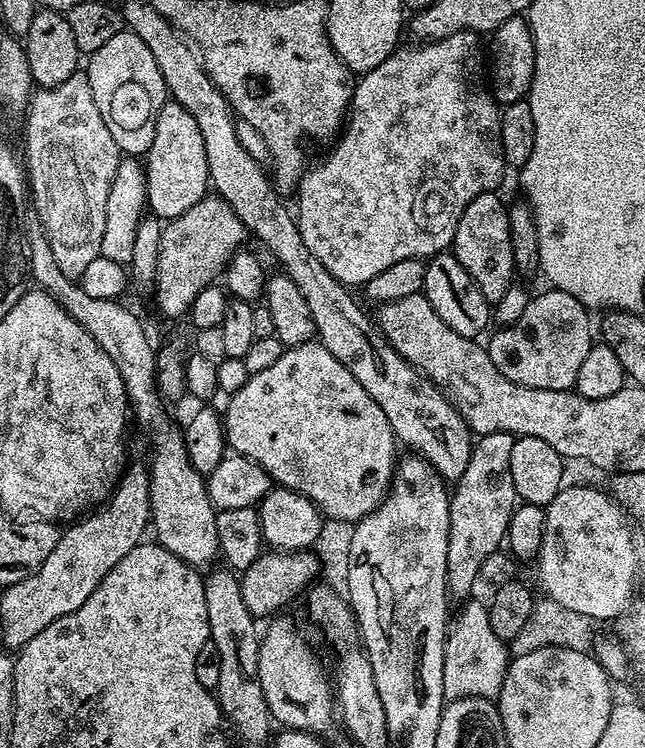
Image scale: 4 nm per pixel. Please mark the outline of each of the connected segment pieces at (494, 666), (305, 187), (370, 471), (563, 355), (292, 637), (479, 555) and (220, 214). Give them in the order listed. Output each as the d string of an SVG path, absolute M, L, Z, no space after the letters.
M465 601L460 612L453 615L444 641L443 692L447 701L478 696L495 699L508 672L510 650L492 630L487 605L470 601Z
M455 32L441 40L417 43L415 45L417 48L400 46L390 58L386 58L386 62L382 62L382 66L363 73L355 81L350 115L346 120L347 131L331 145L333 148L325 154L324 160L318 161L313 168L311 165L305 171L298 185L298 193L300 192L298 223L302 240L310 250L310 254L314 258L318 258L322 262L322 266L326 266L330 270L330 274L339 284L363 286L370 278L374 278L374 274L382 274L382 270L394 266L394 262L402 262L408 258L424 260L441 255L451 245L466 206L470 206L470 202L474 202L474 198L478 194L499 189L500 179L503 178L504 172L506 173L502 142L500 141L502 108L492 97L489 85L485 83L486 52L485 49L484 52L480 49L480 40L481 37L474 32Z
M311 340L293 348L285 348L282 358L278 358L278 362L270 366L270 370L251 373L246 386L242 386L242 390L231 393L229 400L232 401L229 402L228 409L223 409L222 412L227 447L237 456L245 456L258 462L258 466L262 466L262 470L266 470L277 485L294 490L308 500L312 500L329 521L331 519L358 521L384 501L398 463L398 451L396 452L398 441L392 435L390 422L386 422L386 414L382 414L382 406L378 406L378 402L374 402L374 398L370 398L370 394L366 394L366 390L358 386L358 378L354 378L354 374L350 374L350 370L346 370L346 366L342 366L342 362L338 362L338 358L330 354L330 350L326 350L326 346L322 346L316 340Z
M557 288L547 291L541 296L533 295L529 299L526 310L513 325L497 327L496 333L492 336L492 341L487 341L486 347L490 354L490 362L494 362L494 366L498 366L500 373L506 378L510 378L510 382L538 390L567 392L575 385L578 370L582 367L582 361L592 349L594 320L592 324L591 318L588 317L591 316L589 309L585 308L582 302L578 302L578 298L574 298L574 294L566 294Z
M273 619L268 629L263 629L258 654L258 674L262 692L277 725L297 732L324 731L334 724L334 684L324 677L324 668L302 633L292 620Z
M495 432L494 434L486 434L479 437L472 445L472 454L470 456L470 462L466 466L466 470L460 475L460 479L455 481L454 491L451 493L448 509L450 510L450 534L448 535L448 591L453 597L462 596L467 597L467 592L471 590L475 584L478 584L480 580L480 567L482 562L486 562L486 558L490 554L500 552L502 545L505 543L508 534L508 523L512 517L512 512L518 506L518 497L514 490L514 478L510 478L510 450L514 450L514 442L516 437L510 435L508 432Z
M217 194L203 196L186 214L163 225L158 274L154 285L156 304L168 316L189 311L198 298L198 290L213 283L223 273L228 260L241 247L246 237L244 224L234 210Z

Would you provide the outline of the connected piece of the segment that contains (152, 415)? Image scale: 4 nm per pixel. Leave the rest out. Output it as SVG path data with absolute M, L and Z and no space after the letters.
M35 214L26 220L28 237L28 270L31 279L36 280L39 291L50 294L58 306L62 306L88 331L90 338L110 354L118 372L122 374L124 389L128 395L128 406L131 415L152 435L156 449L152 452L152 464L147 465L150 478L150 506L152 507L151 527L156 528L155 539L170 554L177 556L190 567L200 570L203 564L211 562L221 555L218 526L216 525L217 509L212 507L208 497L208 486L205 477L194 470L188 457L178 428L168 421L164 413L165 401L156 388L156 353L157 345L152 345L144 324L128 308L123 308L120 300L90 298L80 288L73 277L62 270L60 261L54 258L54 250L48 241L48 235Z

